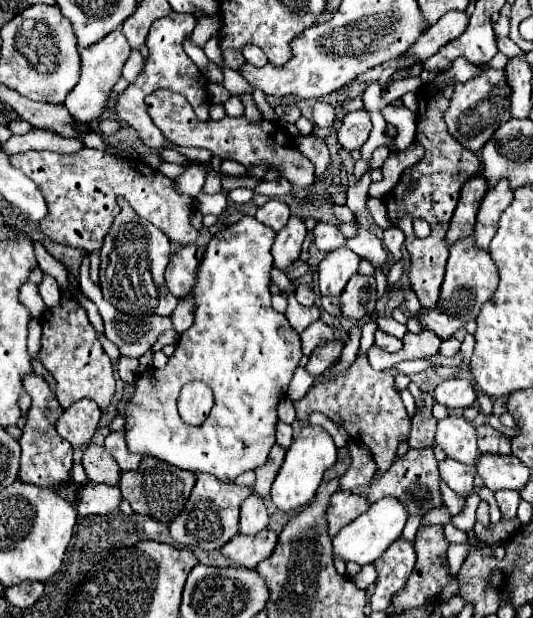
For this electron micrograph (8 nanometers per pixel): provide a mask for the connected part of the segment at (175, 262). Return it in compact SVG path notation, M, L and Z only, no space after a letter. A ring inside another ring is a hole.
M188 245L188 247L178 247L176 255L170 257L170 263L166 267L166 287L178 299L186 297L190 287L194 285L194 273L198 263L202 261L202 255L204 247Z

